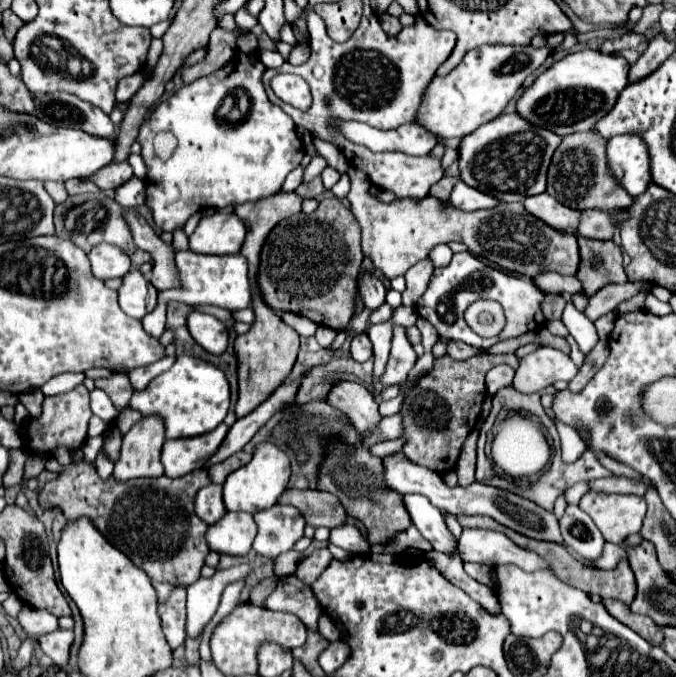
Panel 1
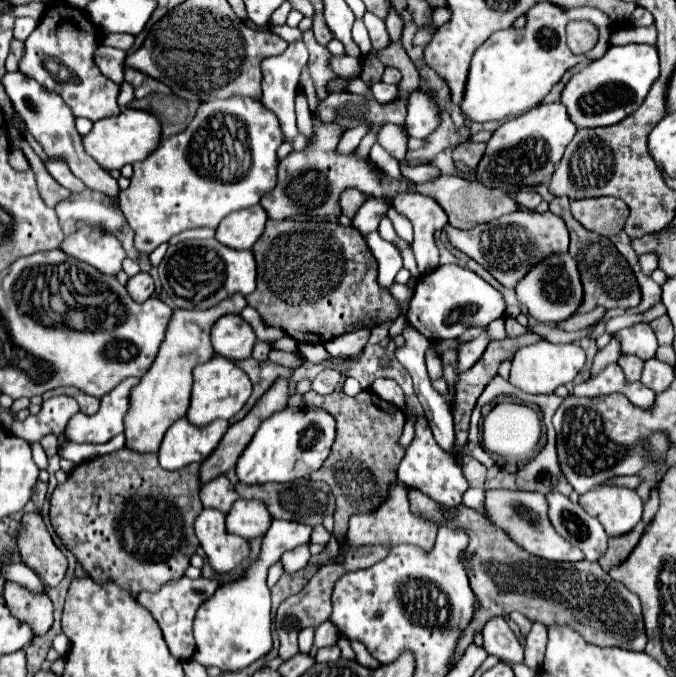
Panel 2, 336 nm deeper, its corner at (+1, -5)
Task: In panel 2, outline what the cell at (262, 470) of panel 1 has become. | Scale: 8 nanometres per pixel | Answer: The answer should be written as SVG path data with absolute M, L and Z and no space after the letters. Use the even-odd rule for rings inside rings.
M287 406L275 412L259 430L241 454L237 462L239 482L245 484L265 484L265 482L291 482L323 466L327 460L331 444L335 442L335 420L329 412L319 408L293 408Z

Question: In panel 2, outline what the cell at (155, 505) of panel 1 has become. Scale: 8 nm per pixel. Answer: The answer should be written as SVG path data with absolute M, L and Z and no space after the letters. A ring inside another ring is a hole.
M123 448L75 466L69 478L59 484L51 496L51 524L65 548L73 552L97 584L111 580L133 596L143 590L157 592L167 580L181 578L185 574L189 558L199 546L193 532L193 522L203 510L199 490L199 464L189 464L187 468L169 472L159 466L157 454L139 454Z

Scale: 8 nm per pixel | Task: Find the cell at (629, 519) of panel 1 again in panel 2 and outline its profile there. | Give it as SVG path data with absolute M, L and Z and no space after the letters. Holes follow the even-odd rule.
M599 486L579 496L579 504L597 518L609 536L621 536L635 528L643 514L643 502L635 490L621 486Z

